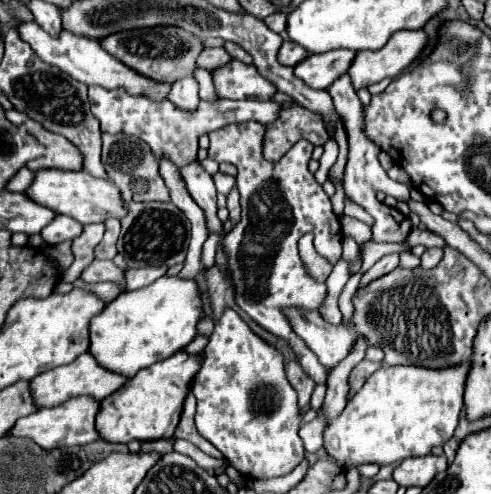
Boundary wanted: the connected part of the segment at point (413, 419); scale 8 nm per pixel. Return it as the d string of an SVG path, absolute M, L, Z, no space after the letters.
M469 362L461 364L461 368L445 368L445 372L413 366L389 366L373 372L363 388L351 396L345 410L327 424L323 432L323 448L343 468L353 468L369 462L385 466L397 464L411 456L429 454L431 448L443 446L457 428L459 412L463 406L465 372L469 372Z

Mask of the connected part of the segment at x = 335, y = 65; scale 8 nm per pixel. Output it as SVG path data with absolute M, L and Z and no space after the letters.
M323 52L309 56L293 68L293 74L309 88L327 88L337 76L349 70L355 52Z

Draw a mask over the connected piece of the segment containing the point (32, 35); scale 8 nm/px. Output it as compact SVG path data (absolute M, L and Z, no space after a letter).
M35 20L31 22L17 22L17 32L19 32L19 38L23 42L27 42L33 52L45 62L45 64L53 64L57 66L59 70L63 70L65 74L73 76L75 80L87 84L87 86L103 86L103 88L127 88L127 92L133 92L133 94L145 94L145 96L165 96L167 98L167 92L169 92L169 84L157 84L155 80L149 80L137 72L133 72L131 68L127 68L125 64L121 64L117 58L109 56L109 52L105 52L99 44L99 40L93 40L93 38L83 38L83 36L73 36L71 32L63 30L59 32L57 36L51 36L47 34Z

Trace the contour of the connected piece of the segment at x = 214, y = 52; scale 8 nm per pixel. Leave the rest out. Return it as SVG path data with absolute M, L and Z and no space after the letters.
M205 48L199 58L197 58L197 64L201 68L207 68L207 70L213 70L213 68L219 68L221 64L227 64L229 62L229 54L225 52L225 48Z

